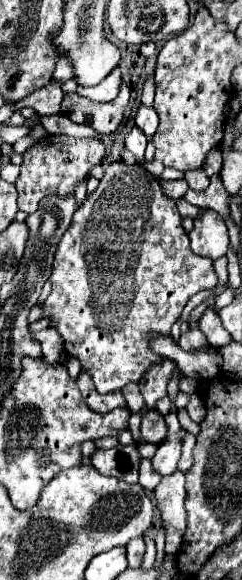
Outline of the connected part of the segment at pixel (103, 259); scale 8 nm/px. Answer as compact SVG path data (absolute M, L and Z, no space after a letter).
M123 162L109 164L105 168L105 176L101 178L97 190L93 194L87 194L87 198L75 210L71 226L67 228L67 232L63 234L63 238L61 238L61 242L57 246L55 260L53 260L53 270L51 270L49 280L51 280L53 290L51 290L49 298L43 302L45 304L45 316L49 316L53 320L53 328L63 336L65 350L81 362L83 370L87 370L91 374L91 378L93 378L95 388L97 388L99 394L121 390L127 382L137 382L145 374L145 370L149 366L161 362L161 358L157 358L155 354L149 354L149 350L145 350L145 334L149 334L149 330L165 330L165 334L167 334L171 330L171 326L175 324L175 320L181 316L187 300L193 294L197 294L199 290L217 286L217 276L215 276L215 270L213 270L213 260L201 258L201 256L193 254L191 248L189 248L189 238L187 238L185 228L181 226L181 214L177 210L175 200L171 200L169 196L163 194L161 182L155 176L151 176L143 166L139 166L139 164L123 164Z

